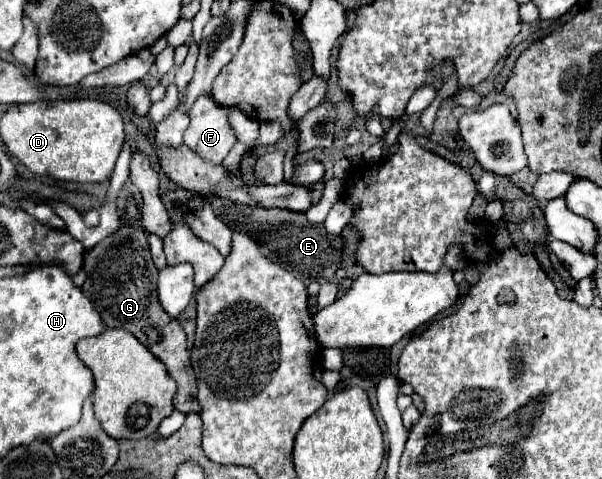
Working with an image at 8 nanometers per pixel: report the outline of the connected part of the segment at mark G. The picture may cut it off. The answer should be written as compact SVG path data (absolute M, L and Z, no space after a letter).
M135 200L127 202L123 224L97 246L85 252L83 270L87 274L83 282L83 294L99 310L107 328L123 328L131 332L151 354L155 354L167 368L169 376L177 382L177 394L173 398L175 410L199 412L199 402L195 398L195 374L187 356L187 338L177 320L173 320L161 308L157 300L157 268L149 254L147 232L139 224L139 208Z

